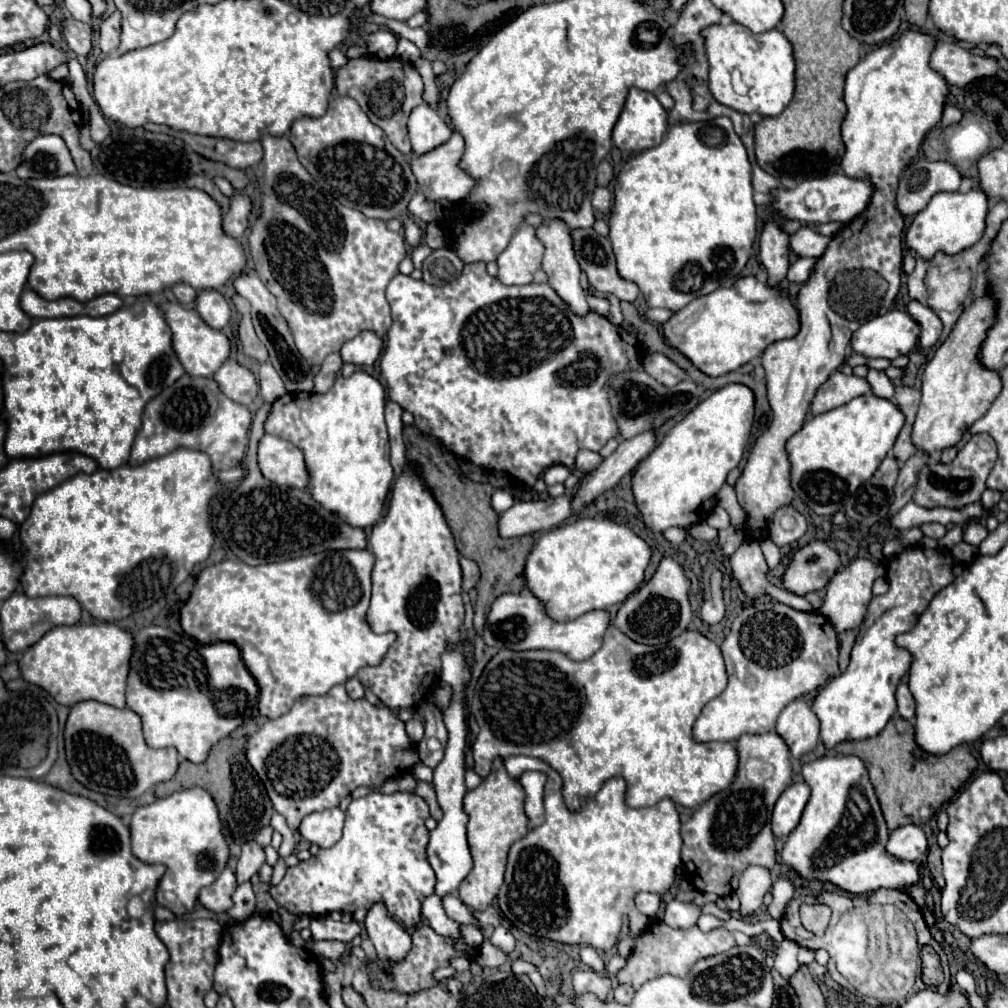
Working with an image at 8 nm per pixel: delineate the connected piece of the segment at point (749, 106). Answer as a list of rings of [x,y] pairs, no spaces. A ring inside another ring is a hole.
[[[732,22],[728,26],[714,24],[712,28],[706,28],[704,38],[710,60],[710,92],[720,104],[744,114],[760,112],[764,118],[778,116],[790,104],[796,70],[794,48],[780,30],[774,28],[768,34],[756,36],[746,26]],[[734,68],[738,68],[742,75]]]

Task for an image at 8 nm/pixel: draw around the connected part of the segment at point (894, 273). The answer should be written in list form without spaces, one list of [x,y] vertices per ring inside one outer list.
[[[906,30],[898,38],[868,52],[846,76],[844,100],[848,114],[842,122],[842,138],[846,144],[842,168],[852,178],[870,176],[874,194],[868,208],[832,238],[828,252],[824,252],[814,274],[798,292],[800,332],[764,350],[762,366],[768,378],[766,386],[774,420],[756,440],[742,476],[734,486],[738,502],[748,512],[746,526],[752,530],[764,528],[776,508],[792,502],[792,466],[786,442],[802,428],[816,390],[844,364],[852,332],[868,318],[876,318],[894,306],[900,290],[900,240],[904,228],[904,218],[896,206],[898,176],[912,156],[916,156],[926,132],[938,124],[950,94],[946,78],[930,68],[934,46],[936,36]]]

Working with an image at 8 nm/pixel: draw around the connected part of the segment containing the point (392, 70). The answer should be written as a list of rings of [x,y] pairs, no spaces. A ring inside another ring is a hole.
[[[362,56],[348,60],[348,64],[336,72],[338,94],[354,98],[368,114],[368,118],[386,132],[388,140],[402,154],[410,152],[410,138],[406,138],[406,122],[410,112],[422,104],[422,88],[424,84],[418,70],[410,62],[398,58],[378,60],[374,56]]]

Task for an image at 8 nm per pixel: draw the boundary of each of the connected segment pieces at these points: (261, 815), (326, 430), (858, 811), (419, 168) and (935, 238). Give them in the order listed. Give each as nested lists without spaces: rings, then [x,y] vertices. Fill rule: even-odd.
[[[246,736],[242,738],[224,738],[220,740],[206,762],[202,764],[192,764],[184,760],[176,772],[176,776],[160,786],[164,792],[176,792],[182,788],[192,788],[192,786],[202,786],[212,792],[218,808],[220,808],[220,820],[224,824],[224,830],[228,832],[230,840],[234,842],[244,842],[252,840],[266,824],[270,824],[270,816],[274,812],[272,802],[264,790],[262,780],[258,778],[256,770],[250,766],[246,758]]]
[[[356,370],[350,378],[338,376],[326,394],[298,392],[278,398],[264,424],[266,434],[280,436],[304,452],[312,498],[358,528],[380,520],[394,478],[384,406],[384,386],[368,372]]]
[[[856,754],[822,756],[814,762],[804,764],[802,776],[804,776],[806,784],[812,788],[812,796],[804,808],[800,824],[792,830],[792,834],[788,836],[784,850],[782,850],[782,860],[790,868],[794,868],[802,878],[832,882],[852,894],[868,894],[868,892],[876,892],[880,888],[894,888],[894,890],[906,892],[908,886],[914,886],[920,880],[920,866],[916,862],[900,860],[900,858],[888,854],[884,848],[888,842],[886,820],[882,816],[876,790],[870,782],[868,770],[860,756],[856,756]]]
[[[454,132],[452,138],[434,148],[432,152],[424,154],[424,156],[418,156],[414,158],[410,164],[412,164],[412,172],[422,188],[422,192],[428,196],[428,200],[450,200],[450,202],[462,202],[466,196],[470,196],[470,192],[478,186],[478,180],[472,178],[466,170],[462,170],[460,166],[460,158],[464,154],[464,138],[460,136],[460,132]]]
[[[972,188],[970,192],[938,192],[932,196],[928,206],[918,212],[906,232],[906,244],[924,260],[930,260],[938,250],[946,254],[958,254],[972,244],[976,244],[986,228],[988,216],[988,196],[980,188]]]

